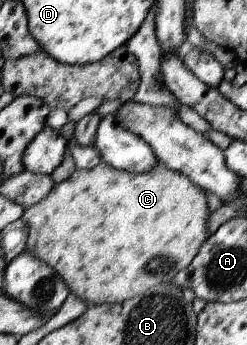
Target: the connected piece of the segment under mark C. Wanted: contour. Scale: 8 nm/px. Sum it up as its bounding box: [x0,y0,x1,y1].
[21,162,210,305]

